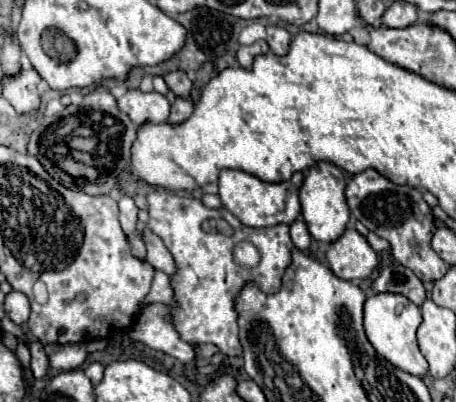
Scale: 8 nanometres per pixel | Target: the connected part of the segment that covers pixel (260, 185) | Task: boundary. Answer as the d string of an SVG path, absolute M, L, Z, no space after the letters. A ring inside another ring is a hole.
M222 169L220 179L218 179L218 185L220 185L218 195L222 199L222 205L230 213L234 213L244 225L250 225L250 227L272 227L278 223L290 225L300 215L298 191L300 191L302 179L304 179L302 173L294 173L292 179L288 179L288 181L268 183L268 181L258 179L252 173L246 173L246 171Z

